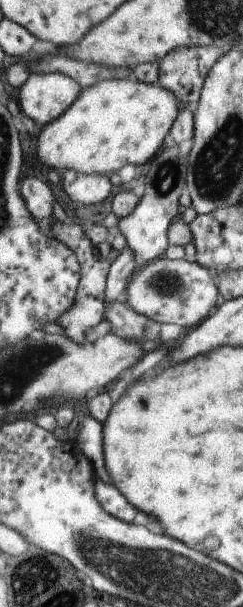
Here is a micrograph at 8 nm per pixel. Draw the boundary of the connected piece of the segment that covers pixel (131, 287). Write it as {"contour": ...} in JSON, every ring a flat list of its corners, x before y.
{"contour":[[160,255,143,266,134,269,127,277,122,293,122,303,132,311,145,318,160,323,174,323,182,329,189,330,206,317,210,307,214,306,218,295,214,279,210,277,205,267,195,261,167,258]]}

